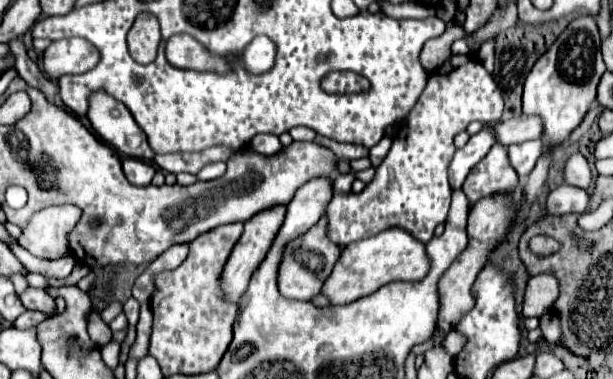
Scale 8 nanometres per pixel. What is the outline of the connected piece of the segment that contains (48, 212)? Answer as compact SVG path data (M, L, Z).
M49 206L31 216L17 242L39 258L63 258L69 254L67 234L79 220L75 206Z

